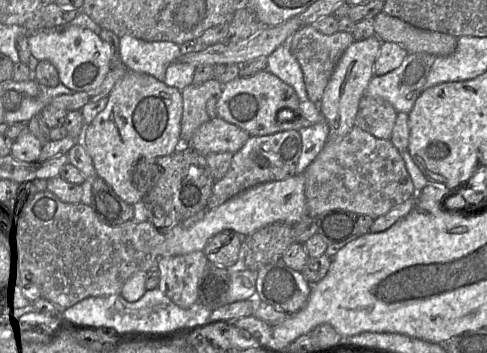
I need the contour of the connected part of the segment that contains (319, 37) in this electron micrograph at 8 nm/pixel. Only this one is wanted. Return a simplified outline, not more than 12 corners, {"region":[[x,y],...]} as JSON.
{"region":[[302,26],[289,39],[307,95],[316,104],[350,33]]}

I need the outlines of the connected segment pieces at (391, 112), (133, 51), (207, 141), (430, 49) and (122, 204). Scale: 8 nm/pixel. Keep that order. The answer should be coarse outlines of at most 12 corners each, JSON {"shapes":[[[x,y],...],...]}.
{"shapes":[[[364,95],[355,125],[390,140],[397,111]],[[119,38],[120,60],[131,71],[164,82],[180,46]],[[217,117],[200,126],[188,146],[204,155],[234,154],[249,137]],[[384,12],[375,36],[407,53],[448,56],[452,35],[414,27]],[[101,177],[92,179],[92,207],[110,226],[134,220],[134,206]]]}

